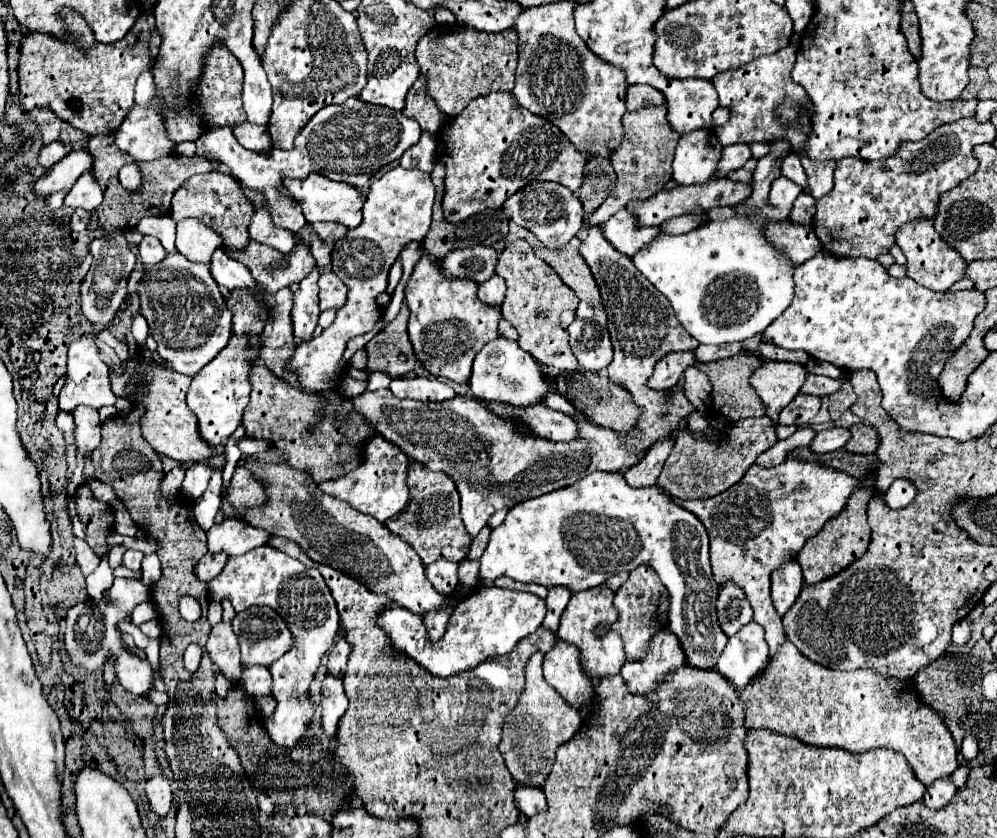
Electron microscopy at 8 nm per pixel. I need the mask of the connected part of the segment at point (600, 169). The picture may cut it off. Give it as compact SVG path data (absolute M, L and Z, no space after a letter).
M592 158L584 168L584 184L576 190L584 212L592 214L616 186L616 172L608 158Z

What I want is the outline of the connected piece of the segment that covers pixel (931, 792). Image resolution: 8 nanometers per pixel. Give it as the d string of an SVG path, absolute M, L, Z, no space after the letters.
M940 778L932 786L928 786L928 792L924 794L924 804L932 810L940 810L952 800L954 794L956 794L954 782L950 778Z

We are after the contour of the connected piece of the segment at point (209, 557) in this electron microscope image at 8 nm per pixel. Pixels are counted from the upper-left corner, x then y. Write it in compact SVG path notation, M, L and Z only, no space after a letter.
M206 554L200 558L200 562L194 568L194 576L200 582L210 582L212 578L216 578L220 574L220 570L224 568L224 562L228 560L226 554Z

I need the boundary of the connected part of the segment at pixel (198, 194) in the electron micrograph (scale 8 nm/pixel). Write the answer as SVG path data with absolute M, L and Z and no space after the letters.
M208 172L208 174L196 174L188 178L172 196L172 218L176 222L184 218L194 218L212 228L216 234L220 234L224 246L234 246L234 250L244 250L250 244L248 224L254 214L252 202L244 196L240 182L222 172Z

